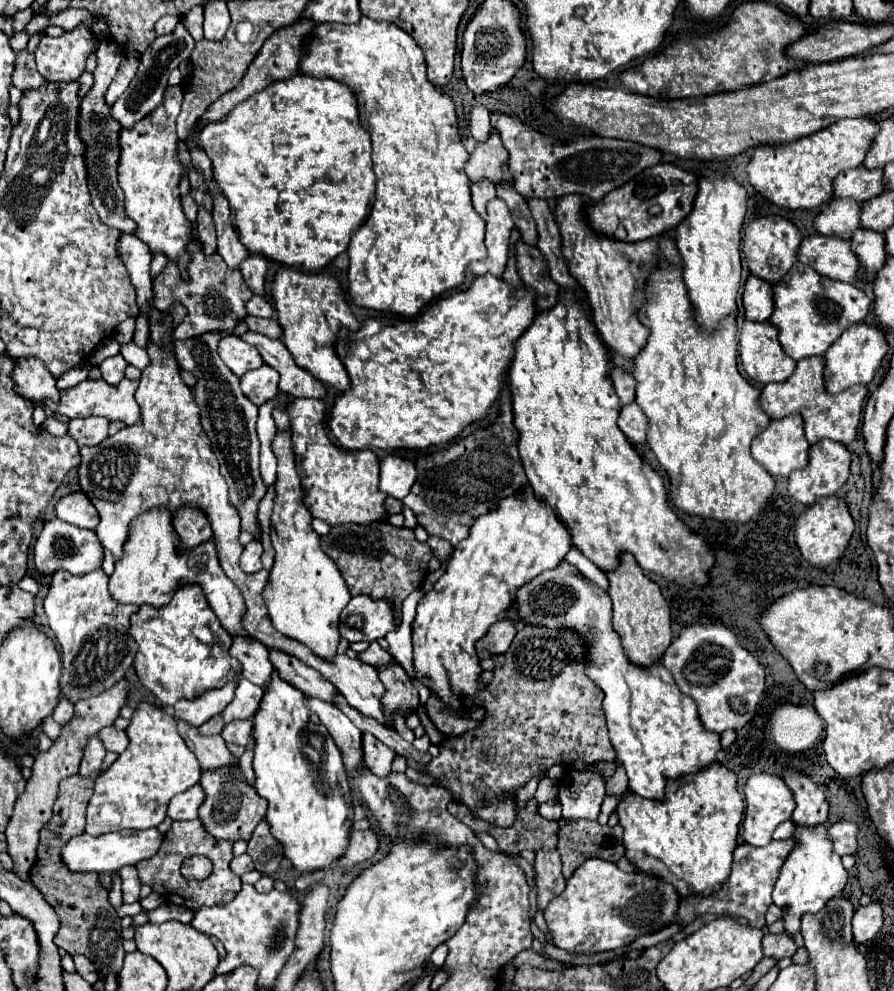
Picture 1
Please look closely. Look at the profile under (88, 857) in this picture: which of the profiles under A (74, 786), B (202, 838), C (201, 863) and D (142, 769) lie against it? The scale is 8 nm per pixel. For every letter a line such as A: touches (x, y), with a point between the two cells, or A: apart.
A: touches (64, 864)
B: touches (154, 854)
C: apart
D: touches (118, 830)

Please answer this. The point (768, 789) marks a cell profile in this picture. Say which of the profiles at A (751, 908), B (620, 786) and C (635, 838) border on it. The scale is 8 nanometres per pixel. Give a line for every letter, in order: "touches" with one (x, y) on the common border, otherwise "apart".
A: touches (758, 846)
B: apart
C: touches (744, 808)

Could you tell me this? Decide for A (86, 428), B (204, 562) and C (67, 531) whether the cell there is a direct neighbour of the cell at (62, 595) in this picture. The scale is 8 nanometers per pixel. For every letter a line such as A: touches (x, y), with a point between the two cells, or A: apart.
A: apart
B: touches (118, 600)
C: touches (73, 573)

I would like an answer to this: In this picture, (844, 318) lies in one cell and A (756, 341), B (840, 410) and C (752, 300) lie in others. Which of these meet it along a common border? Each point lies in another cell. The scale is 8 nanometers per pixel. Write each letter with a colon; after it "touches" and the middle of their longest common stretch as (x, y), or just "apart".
A: touches (780, 342)
B: touches (810, 356)
C: touches (773, 303)

